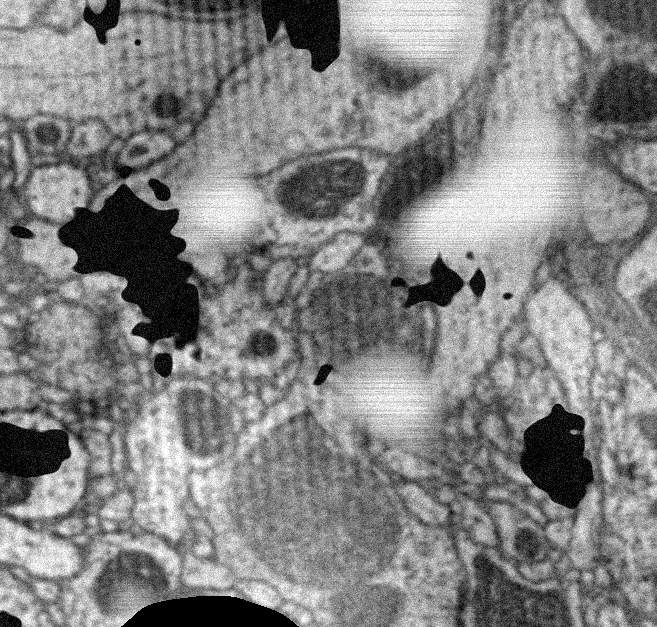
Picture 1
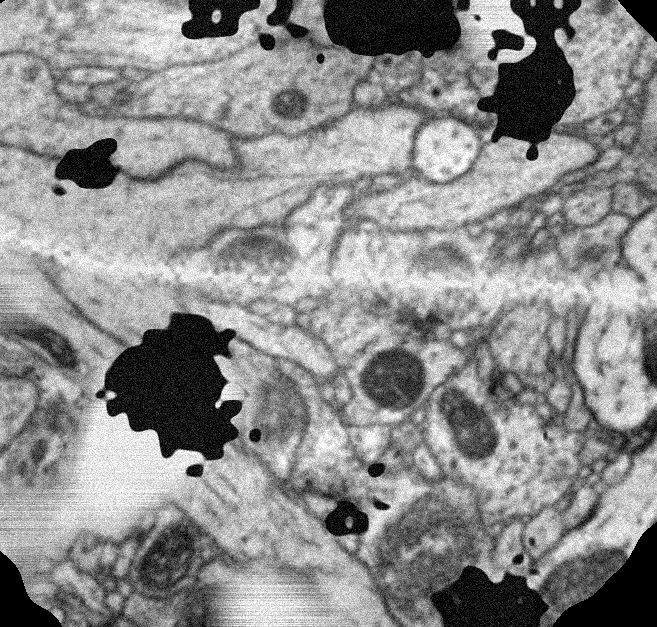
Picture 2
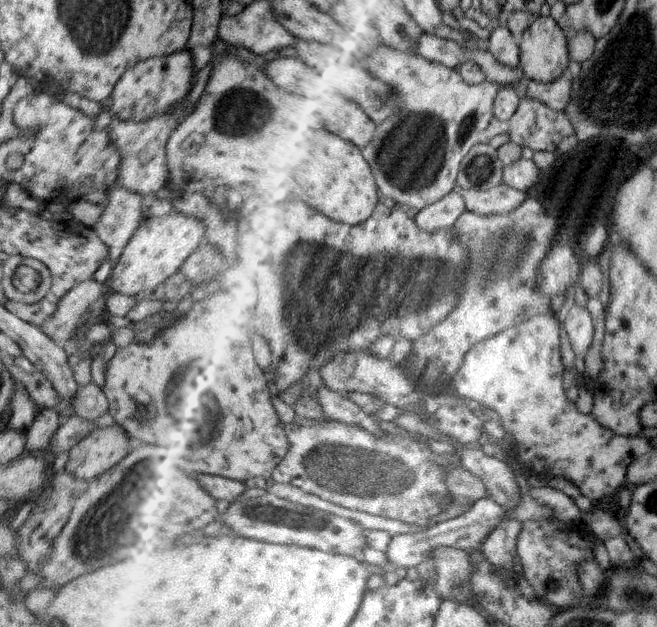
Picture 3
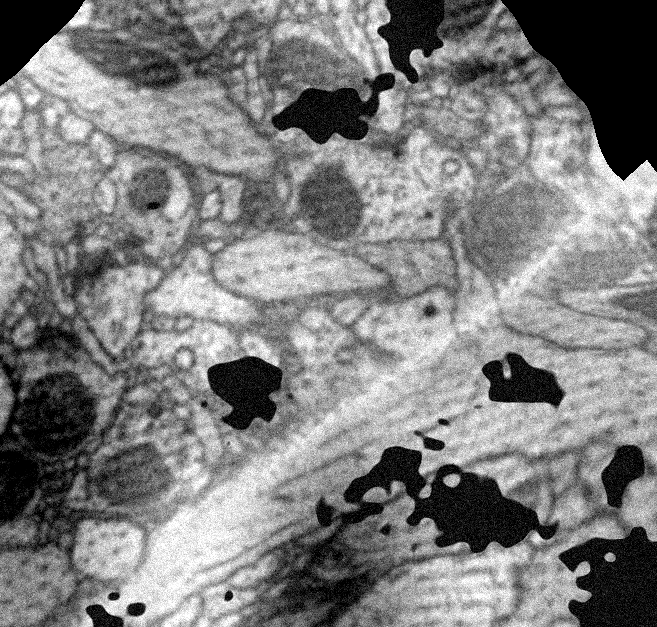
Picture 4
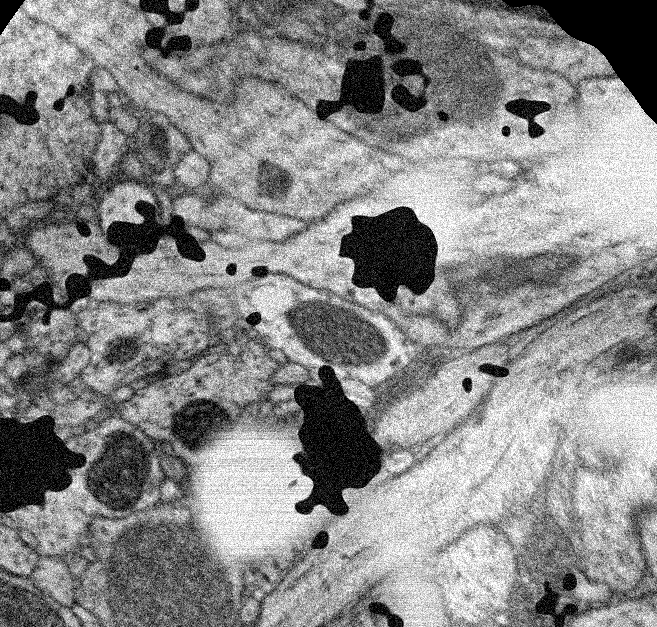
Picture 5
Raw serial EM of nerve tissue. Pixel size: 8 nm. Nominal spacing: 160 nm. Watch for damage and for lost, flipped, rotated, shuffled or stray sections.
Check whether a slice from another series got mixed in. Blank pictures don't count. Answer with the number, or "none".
3

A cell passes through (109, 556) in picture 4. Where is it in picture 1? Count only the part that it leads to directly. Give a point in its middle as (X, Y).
(60, 192)

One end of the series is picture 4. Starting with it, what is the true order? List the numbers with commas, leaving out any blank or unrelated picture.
4, 2, 5, 1

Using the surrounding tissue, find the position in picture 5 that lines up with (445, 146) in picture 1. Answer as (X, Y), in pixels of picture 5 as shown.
(466, 365)

